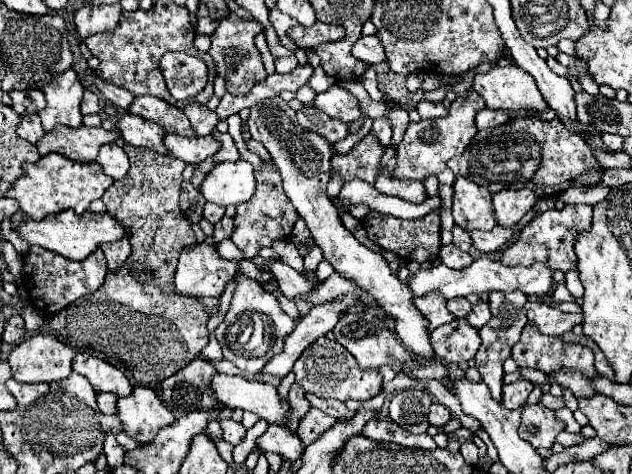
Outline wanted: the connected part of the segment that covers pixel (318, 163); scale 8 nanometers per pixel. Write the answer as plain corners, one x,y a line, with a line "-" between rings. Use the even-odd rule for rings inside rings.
279,96
255,104
251,108
251,116
247,120
247,126
249,126
251,138
261,142
269,150
273,162
279,166
279,172
283,178
283,188
285,188
291,204
299,212
299,216
307,222
307,228
309,228
315,244
321,246
323,258
327,258
339,274
355,280
363,290
371,292
377,298
377,302
383,306
383,310
387,310
389,314
395,316
395,324
397,324
395,332
401,338
405,348
409,348
411,352
415,352
417,356
421,356
425,360
433,358
433,348
429,344
427,320
413,304
411,290
407,288
407,284
403,284
395,276
395,272
391,272
391,268
387,266
387,262
381,254
359,244
357,238
343,226
343,222
339,222
339,212
335,210
333,202
325,194
325,188
329,182
329,172
331,172
331,164
329,164
331,146
329,146
329,142
323,136
311,134
309,130
301,128
295,120
295,110
291,110
287,106
287,102
281,100

